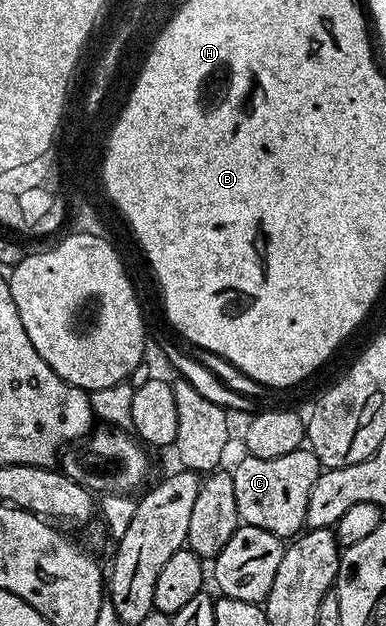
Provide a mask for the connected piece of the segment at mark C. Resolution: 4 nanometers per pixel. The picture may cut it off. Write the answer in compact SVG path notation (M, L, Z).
M302 446L283 458L255 458L248 454L231 468L235 482L235 506L242 525L293 538L306 527L307 502L323 465L308 447Z

